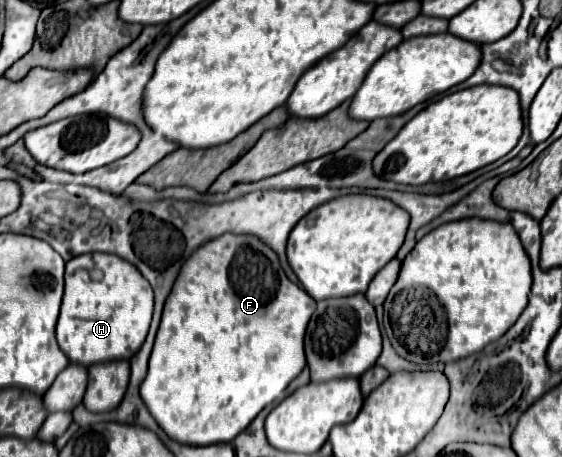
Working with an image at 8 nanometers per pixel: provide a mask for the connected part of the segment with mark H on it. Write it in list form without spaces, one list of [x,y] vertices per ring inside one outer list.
[[[92,252],[66,262],[66,286],[56,324],[56,338],[74,364],[92,366],[110,360],[130,360],[140,350],[152,320],[154,294],[148,280],[120,256]]]

